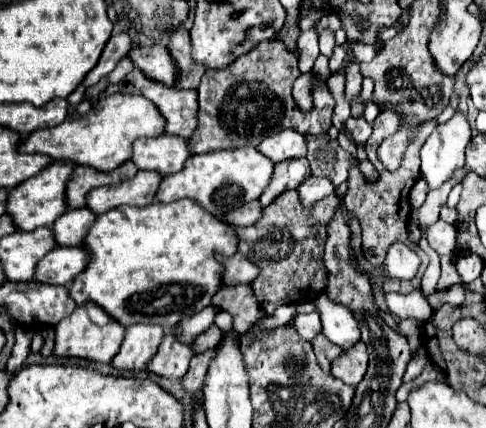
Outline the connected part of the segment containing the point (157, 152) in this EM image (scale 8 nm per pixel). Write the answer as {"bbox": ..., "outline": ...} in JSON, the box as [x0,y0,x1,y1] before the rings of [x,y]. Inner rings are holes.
{"bbox":[130,135,188,177],"outline":[[[160,135],[156,139],[136,139],[132,145],[130,161],[138,165],[138,169],[158,171],[162,177],[178,173],[186,159],[188,143],[186,139],[174,135]]]}

